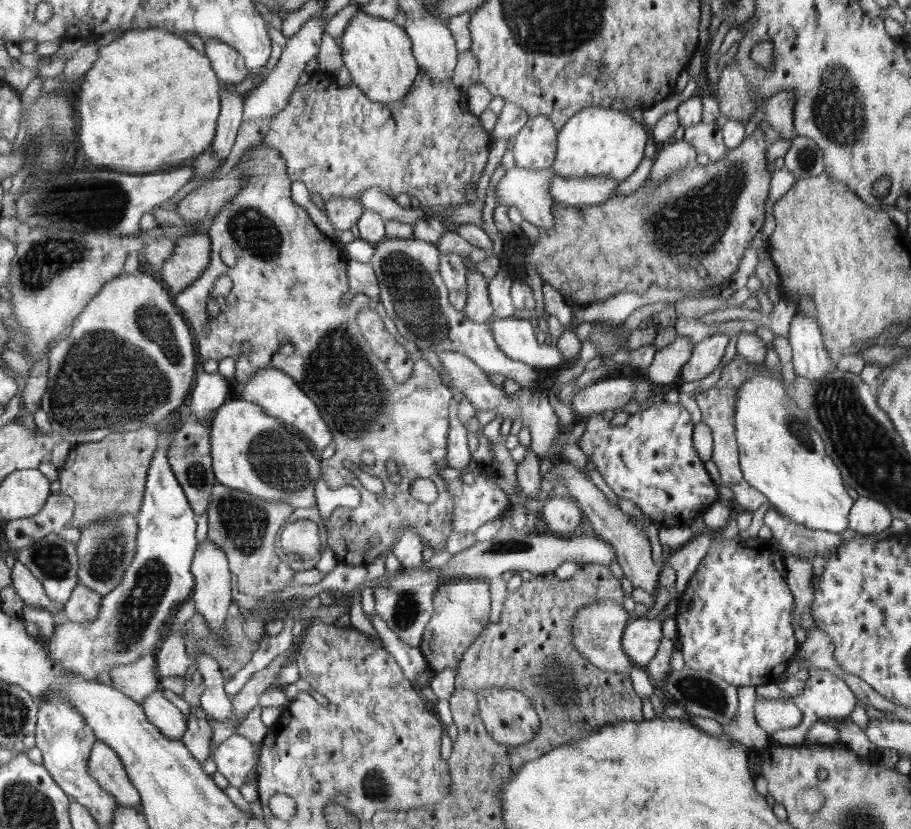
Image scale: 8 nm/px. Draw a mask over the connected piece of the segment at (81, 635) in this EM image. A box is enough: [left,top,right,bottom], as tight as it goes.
[45,434,195,682]

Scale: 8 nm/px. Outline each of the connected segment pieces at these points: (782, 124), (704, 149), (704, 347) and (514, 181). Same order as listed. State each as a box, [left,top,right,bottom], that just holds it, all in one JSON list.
[[763,90,795,140],[683,124,729,162],[681,334,731,384],[495,166,553,230]]

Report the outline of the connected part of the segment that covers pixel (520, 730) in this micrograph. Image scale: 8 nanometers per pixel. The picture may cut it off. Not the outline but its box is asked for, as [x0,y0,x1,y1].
[475,688,541,746]

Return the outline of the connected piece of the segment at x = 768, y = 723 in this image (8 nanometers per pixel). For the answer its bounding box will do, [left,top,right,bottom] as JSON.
[753,700,801,736]

